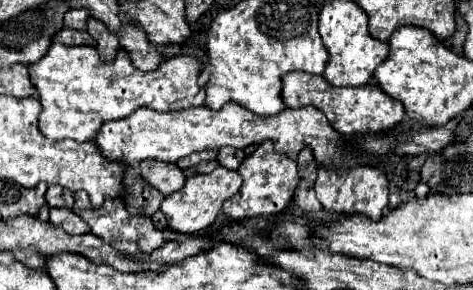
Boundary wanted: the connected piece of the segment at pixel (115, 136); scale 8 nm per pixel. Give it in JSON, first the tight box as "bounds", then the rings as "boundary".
{"bounds":[93,102,349,166],"boundary":[[[229,102],[217,112],[205,106],[187,108],[179,112],[153,112],[149,108],[139,108],[137,112],[133,112],[133,116],[103,124],[97,136],[93,138],[93,144],[109,162],[135,164],[147,158],[177,162],[179,158],[189,156],[193,152],[221,146],[247,148],[249,144],[261,144],[265,140],[271,140],[275,144],[275,150],[285,156],[297,158],[297,154],[305,146],[309,146],[319,164],[341,166],[343,140],[349,138],[343,138],[339,136],[339,132],[333,132],[333,128],[327,124],[325,114],[313,106],[305,106],[299,110],[285,108],[275,116],[255,116],[239,104]]]}

